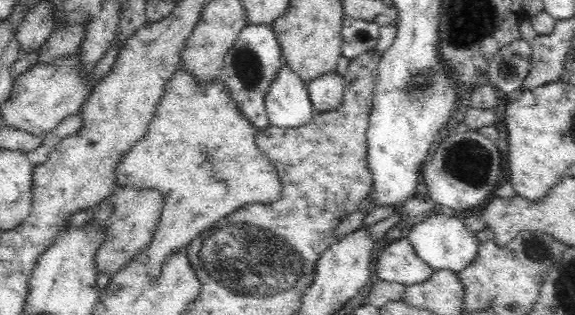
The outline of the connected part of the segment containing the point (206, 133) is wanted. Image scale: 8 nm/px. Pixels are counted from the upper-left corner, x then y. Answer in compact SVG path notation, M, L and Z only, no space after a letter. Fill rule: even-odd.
M180 67L167 82L146 133L125 153L116 176L116 187L120 184L122 188L158 189L165 193L162 213L146 247L148 277L158 277L162 263L170 253L188 245L219 219L234 213L243 205L270 203L281 196L282 182L278 180L278 170L257 148L257 131L256 125L242 114L228 86L224 86L220 79L198 82L190 70Z

